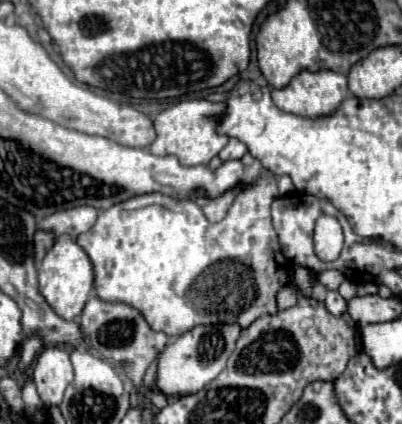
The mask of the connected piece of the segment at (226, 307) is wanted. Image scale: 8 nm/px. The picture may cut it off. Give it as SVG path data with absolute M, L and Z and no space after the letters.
M264 172L248 188L238 192L236 202L220 224L210 224L192 198L174 200L162 194L136 196L100 212L96 224L78 236L78 244L94 264L98 298L124 302L140 310L154 330L166 332L168 336L184 334L198 324L238 322L246 328L258 316L274 314L278 310L276 294L290 280L290 262L276 260L280 244L270 220L270 204L276 196L276 176Z

